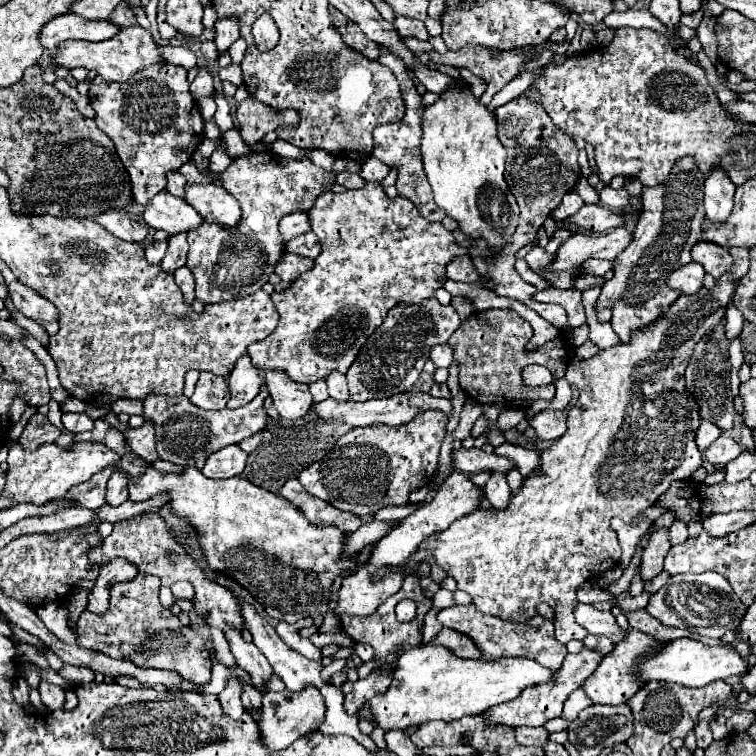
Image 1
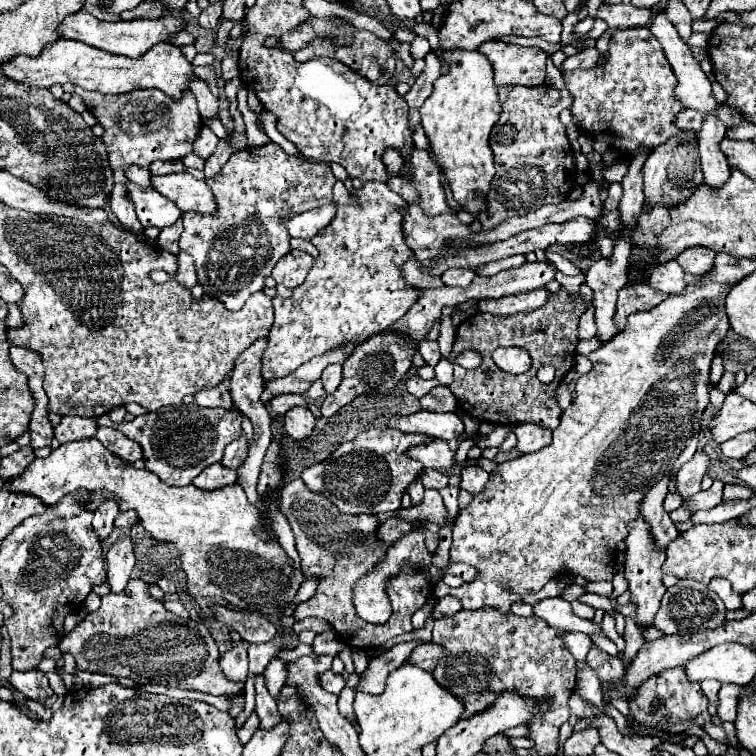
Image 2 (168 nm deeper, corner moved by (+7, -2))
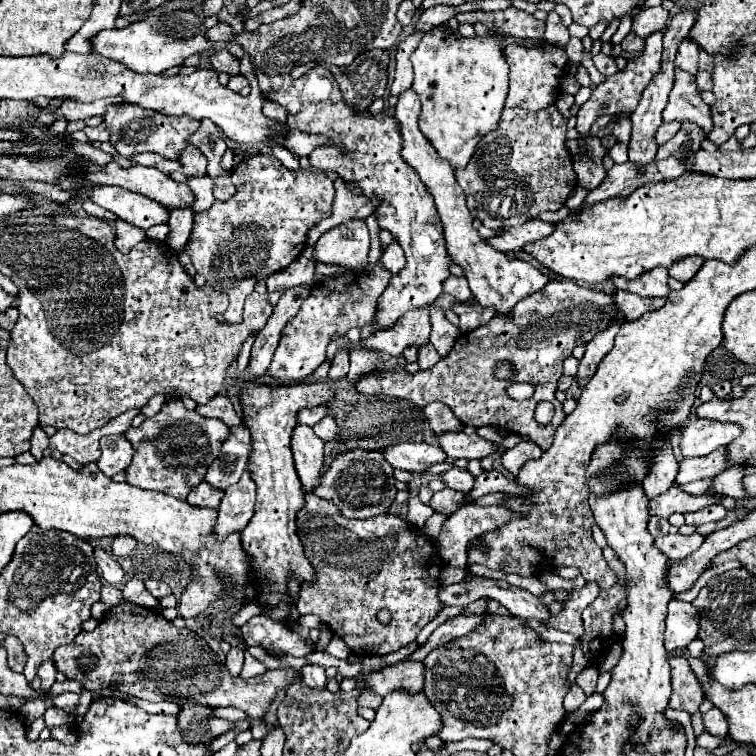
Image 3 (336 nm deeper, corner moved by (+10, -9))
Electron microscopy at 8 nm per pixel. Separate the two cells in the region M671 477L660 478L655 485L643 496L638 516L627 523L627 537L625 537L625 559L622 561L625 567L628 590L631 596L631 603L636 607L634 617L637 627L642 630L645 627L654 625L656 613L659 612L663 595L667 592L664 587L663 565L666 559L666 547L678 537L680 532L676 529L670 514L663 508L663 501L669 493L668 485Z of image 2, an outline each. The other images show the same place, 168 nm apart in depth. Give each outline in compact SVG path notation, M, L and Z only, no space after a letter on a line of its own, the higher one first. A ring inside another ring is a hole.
M671 477L660 478L655 485L643 496L639 513L644 521L651 526L652 540L655 540L656 548L666 550L667 545L678 537L680 532L676 529L670 514L663 508L663 501L669 493L668 485Z
M638 514L635 519L627 523L627 537L625 537L625 559L622 561L625 567L625 577L627 579L628 590L631 596L631 603L636 607L634 617L637 627L642 630L645 627L654 625L656 613L659 612L663 595L667 592L664 587L663 565L666 559L666 550L656 548L655 540L652 540L651 526L644 521L642 514Z

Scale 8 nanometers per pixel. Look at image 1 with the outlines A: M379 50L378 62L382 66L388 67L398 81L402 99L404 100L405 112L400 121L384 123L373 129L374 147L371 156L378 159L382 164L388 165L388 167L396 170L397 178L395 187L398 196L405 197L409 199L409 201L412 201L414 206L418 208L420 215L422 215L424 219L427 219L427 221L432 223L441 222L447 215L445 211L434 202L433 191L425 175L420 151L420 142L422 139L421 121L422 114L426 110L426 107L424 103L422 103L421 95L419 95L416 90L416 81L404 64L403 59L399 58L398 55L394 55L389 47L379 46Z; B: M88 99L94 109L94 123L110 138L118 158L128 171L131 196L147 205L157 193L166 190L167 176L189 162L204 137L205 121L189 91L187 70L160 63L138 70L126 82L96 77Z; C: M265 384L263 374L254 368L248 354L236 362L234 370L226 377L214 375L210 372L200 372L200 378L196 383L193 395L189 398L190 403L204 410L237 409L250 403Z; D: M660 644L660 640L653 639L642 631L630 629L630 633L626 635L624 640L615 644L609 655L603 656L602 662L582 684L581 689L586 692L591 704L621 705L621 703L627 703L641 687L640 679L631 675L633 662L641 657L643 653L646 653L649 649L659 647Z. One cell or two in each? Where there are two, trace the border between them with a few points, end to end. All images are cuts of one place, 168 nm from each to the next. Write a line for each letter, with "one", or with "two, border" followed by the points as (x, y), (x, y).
A: one
B: one
C: two, border (226, 377), (226, 384), (229, 390), (226, 407)
D: one

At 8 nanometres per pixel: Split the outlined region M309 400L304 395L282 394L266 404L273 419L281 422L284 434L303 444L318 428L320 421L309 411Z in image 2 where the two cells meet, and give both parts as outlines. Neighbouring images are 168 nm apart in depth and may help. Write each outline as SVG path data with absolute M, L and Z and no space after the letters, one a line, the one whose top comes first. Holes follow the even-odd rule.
M282 394L272 398L271 402L266 404L266 407L268 407L269 414L272 415L272 418L280 422L289 409L293 407L309 408L309 404L309 400L304 395Z
M293 407L280 421L284 427L284 434L297 441L298 445L311 438L320 424L309 410L305 407Z

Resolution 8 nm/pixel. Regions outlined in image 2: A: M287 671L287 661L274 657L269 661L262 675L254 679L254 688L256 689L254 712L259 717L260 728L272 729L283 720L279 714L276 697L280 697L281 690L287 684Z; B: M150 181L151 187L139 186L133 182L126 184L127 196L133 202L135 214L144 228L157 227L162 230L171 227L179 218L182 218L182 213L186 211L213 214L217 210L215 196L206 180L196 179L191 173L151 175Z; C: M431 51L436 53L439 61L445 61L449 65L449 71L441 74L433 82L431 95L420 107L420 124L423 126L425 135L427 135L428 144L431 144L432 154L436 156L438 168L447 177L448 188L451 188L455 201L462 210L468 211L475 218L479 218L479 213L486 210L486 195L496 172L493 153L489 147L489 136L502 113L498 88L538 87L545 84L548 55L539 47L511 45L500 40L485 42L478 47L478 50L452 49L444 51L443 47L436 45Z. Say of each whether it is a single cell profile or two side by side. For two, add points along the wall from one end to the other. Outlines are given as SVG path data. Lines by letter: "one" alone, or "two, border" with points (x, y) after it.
A: two, border (261, 676), (263, 677), (266, 690), (275, 698)
B: two, border (151, 188), (166, 196), (182, 212)
C: two, border (477, 50), (491, 63), (493, 80), (498, 87)

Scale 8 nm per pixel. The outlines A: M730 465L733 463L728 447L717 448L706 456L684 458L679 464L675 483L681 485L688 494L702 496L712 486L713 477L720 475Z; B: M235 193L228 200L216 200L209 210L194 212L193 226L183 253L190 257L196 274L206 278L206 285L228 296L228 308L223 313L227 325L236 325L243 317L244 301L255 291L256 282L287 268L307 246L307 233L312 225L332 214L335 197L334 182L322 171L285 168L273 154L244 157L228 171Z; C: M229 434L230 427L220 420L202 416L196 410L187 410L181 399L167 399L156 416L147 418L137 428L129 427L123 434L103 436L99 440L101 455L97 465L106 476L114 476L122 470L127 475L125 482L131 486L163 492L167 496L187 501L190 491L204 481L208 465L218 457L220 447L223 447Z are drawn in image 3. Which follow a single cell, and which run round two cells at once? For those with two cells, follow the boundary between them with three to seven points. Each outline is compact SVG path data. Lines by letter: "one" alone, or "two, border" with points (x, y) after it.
A: two, border (712, 477), (695, 479), (681, 485)
B: one
C: two, border (123, 434), (132, 448), (131, 460), (125, 471)

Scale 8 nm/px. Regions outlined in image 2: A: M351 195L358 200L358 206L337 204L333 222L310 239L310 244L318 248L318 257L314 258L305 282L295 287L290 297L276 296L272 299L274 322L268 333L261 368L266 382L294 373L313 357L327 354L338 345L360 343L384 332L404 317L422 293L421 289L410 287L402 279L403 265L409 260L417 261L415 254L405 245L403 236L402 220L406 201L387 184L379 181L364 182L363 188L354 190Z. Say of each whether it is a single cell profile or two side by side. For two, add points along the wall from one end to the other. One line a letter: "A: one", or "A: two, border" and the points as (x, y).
A: one

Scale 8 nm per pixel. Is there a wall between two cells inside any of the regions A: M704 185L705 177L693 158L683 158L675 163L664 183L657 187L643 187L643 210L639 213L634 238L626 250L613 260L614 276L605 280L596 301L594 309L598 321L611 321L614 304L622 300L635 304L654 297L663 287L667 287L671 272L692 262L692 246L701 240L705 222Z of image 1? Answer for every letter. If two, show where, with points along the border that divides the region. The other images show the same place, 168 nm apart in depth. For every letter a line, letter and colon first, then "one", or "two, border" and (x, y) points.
A: one

